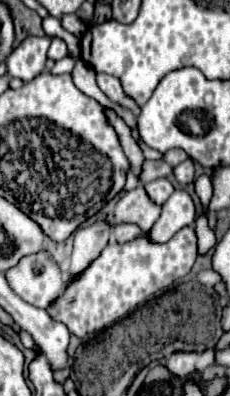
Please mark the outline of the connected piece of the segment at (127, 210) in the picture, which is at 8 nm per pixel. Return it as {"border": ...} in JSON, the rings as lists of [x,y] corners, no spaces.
{"border":[[[138,186],[134,190],[124,192],[124,196],[118,200],[116,210],[112,214],[112,224],[134,222],[142,230],[150,230],[154,226],[154,222],[158,220],[160,210],[162,210],[162,206],[152,202],[150,196],[146,194],[146,190],[142,186]]]}

